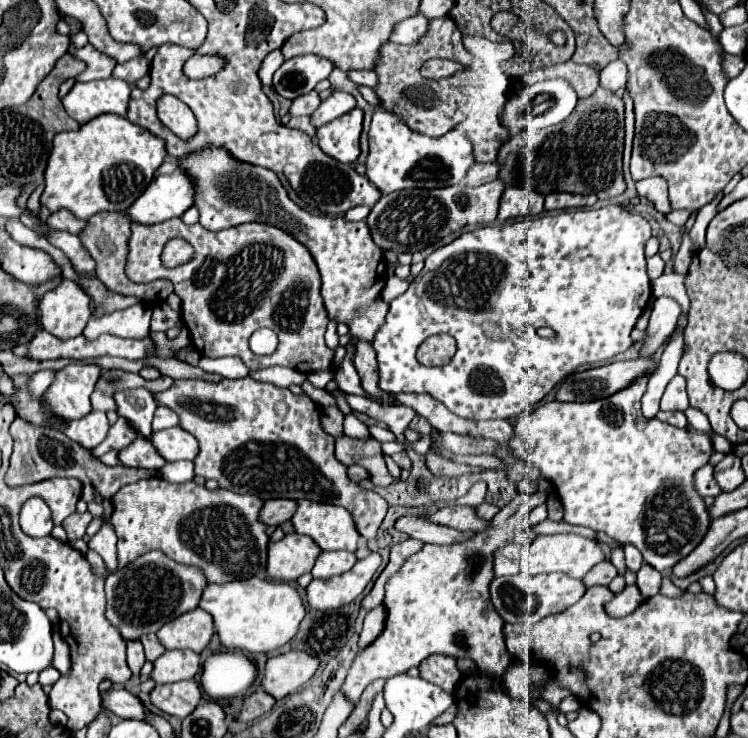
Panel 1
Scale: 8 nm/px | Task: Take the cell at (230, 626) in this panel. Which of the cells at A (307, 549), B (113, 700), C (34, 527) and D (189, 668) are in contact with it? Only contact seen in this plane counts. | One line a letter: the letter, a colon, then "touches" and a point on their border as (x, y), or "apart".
A: touches (279, 580)
B: apart
C: apart
D: apart

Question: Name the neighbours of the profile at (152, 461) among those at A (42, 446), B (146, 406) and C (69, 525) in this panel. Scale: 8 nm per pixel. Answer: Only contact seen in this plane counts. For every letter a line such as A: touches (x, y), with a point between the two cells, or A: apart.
A: touches (134, 467)
B: touches (143, 439)
C: apart

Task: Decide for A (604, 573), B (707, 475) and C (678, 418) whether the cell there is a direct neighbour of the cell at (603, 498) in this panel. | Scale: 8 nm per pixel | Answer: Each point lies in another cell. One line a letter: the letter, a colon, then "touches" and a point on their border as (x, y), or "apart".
A: apart
B: touches (694, 481)
C: touches (669, 424)

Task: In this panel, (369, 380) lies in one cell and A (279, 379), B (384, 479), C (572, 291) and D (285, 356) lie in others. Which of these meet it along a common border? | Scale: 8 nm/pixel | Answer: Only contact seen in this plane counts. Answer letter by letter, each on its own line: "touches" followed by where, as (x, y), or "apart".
A: apart
B: apart
C: touches (378, 372)
D: apart

